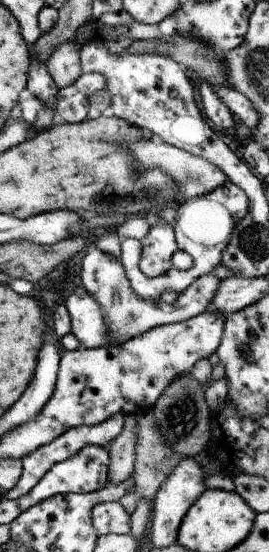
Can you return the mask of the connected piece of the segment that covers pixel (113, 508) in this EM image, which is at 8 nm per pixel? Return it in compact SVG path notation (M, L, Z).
M121 502L99 503L93 509L93 524L98 535L105 534L130 534L131 516Z

